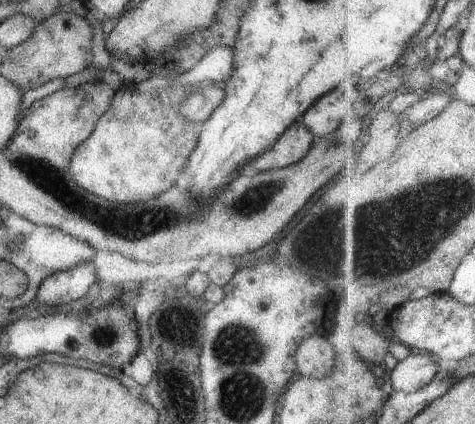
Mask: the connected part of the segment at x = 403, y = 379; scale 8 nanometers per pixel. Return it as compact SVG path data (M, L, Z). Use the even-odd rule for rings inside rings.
M411 354L390 374L395 392L408 394L418 392L428 386L441 369L438 359L428 354Z

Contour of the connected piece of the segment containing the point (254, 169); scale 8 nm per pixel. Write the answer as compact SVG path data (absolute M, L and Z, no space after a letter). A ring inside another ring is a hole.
M300 120L294 122L268 150L264 150L264 154L246 162L238 172L240 175L254 175L297 164L308 154L315 139Z

